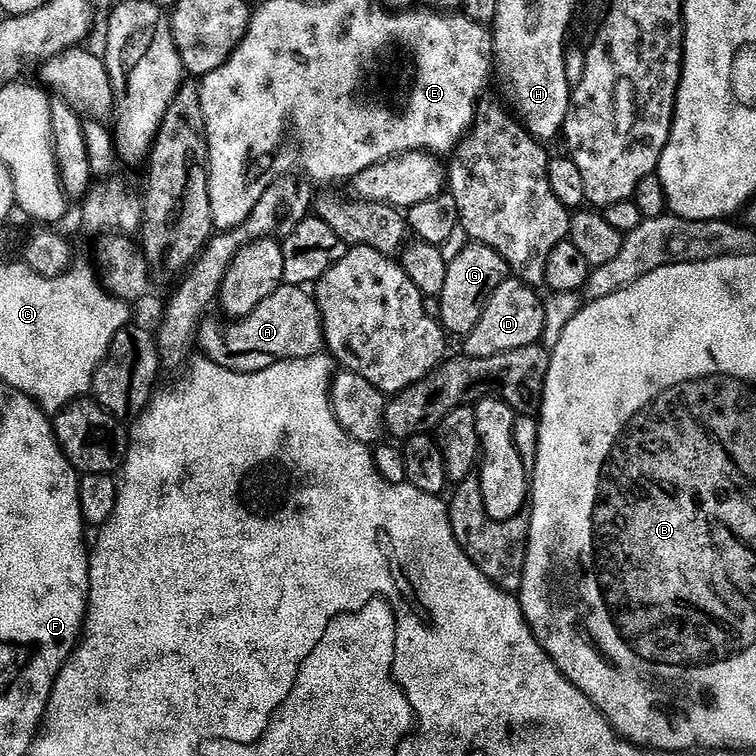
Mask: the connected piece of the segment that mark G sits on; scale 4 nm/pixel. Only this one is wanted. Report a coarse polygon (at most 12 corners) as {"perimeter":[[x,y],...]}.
{"perimeter":[[468,242],[448,262],[438,319],[469,336],[490,294],[509,279],[506,258]]}

